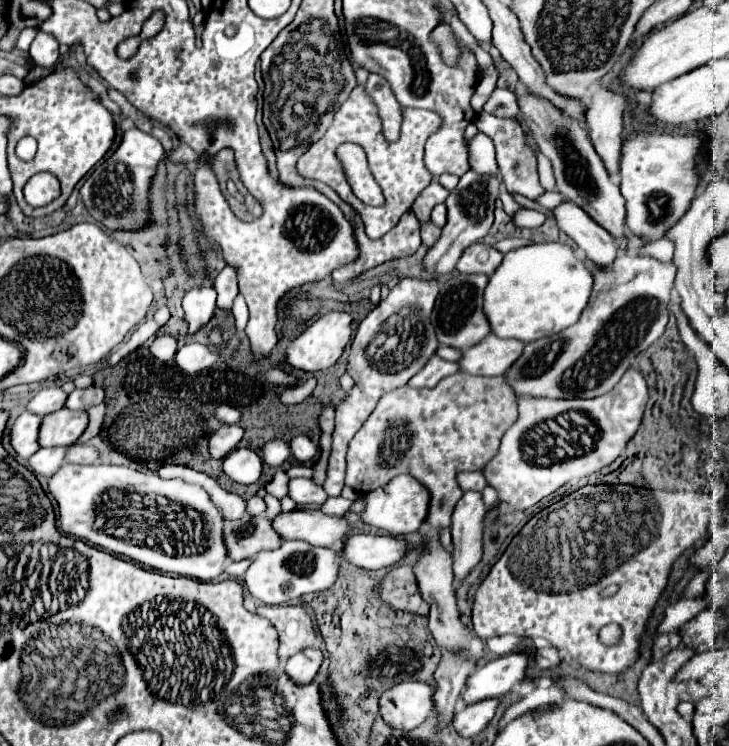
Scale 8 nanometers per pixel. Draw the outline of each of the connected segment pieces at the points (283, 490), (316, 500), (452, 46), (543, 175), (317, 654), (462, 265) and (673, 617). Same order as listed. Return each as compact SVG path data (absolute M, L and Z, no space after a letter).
M278 470L276 472L276 476L272 478L272 482L268 482L268 486L266 486L266 490L270 492L270 494L274 494L276 498L284 498L286 494L288 494L288 474L284 472L284 470Z
M292 478L288 496L294 498L298 506L322 506L328 498L324 488L308 478Z
M444 22L444 24L440 24L440 26L434 30L432 38L440 44L440 52L442 52L444 60L446 60L446 64L448 64L448 66L456 66L456 60L458 60L458 56L460 56L460 50L456 48L456 42L458 42L458 40L456 40L452 28Z
M532 142L532 146L536 148L540 183L546 191L553 191L553 189L555 189L555 178L553 174L552 164L548 158L544 158L544 156L542 156L542 152L538 152L540 148L538 148L534 142Z
M304 648L296 652L284 666L286 674L296 682L296 684L308 684L314 680L318 668L322 666L322 650L320 648Z
M478 242L478 244L468 246L468 248L462 252L456 268L458 268L458 272L462 272L462 274L482 272L482 274L486 274L486 276L492 276L494 270L500 266L502 258L504 258L504 256L502 256L496 248Z
M700 596L696 600L680 600L676 604L670 604L666 608L666 612L664 612L662 622L656 626L656 636L668 634L668 632L680 628L684 622L688 622L692 616L696 616L706 606L708 606L706 596Z

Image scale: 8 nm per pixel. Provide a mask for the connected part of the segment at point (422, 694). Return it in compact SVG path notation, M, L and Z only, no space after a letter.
M402 682L380 698L380 716L400 730L420 726L434 712L434 686L422 682Z

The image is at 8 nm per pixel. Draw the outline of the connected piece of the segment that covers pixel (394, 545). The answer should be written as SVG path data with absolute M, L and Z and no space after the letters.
M354 534L346 542L342 558L364 570L378 570L394 566L408 552L410 544L402 538L390 534Z

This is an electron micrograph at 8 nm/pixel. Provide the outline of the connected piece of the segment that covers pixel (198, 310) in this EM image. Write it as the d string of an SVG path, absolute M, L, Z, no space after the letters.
M212 286L196 287L186 293L182 306L185 320L188 322L188 330L196 332L212 318L216 308L216 298L217 293Z

